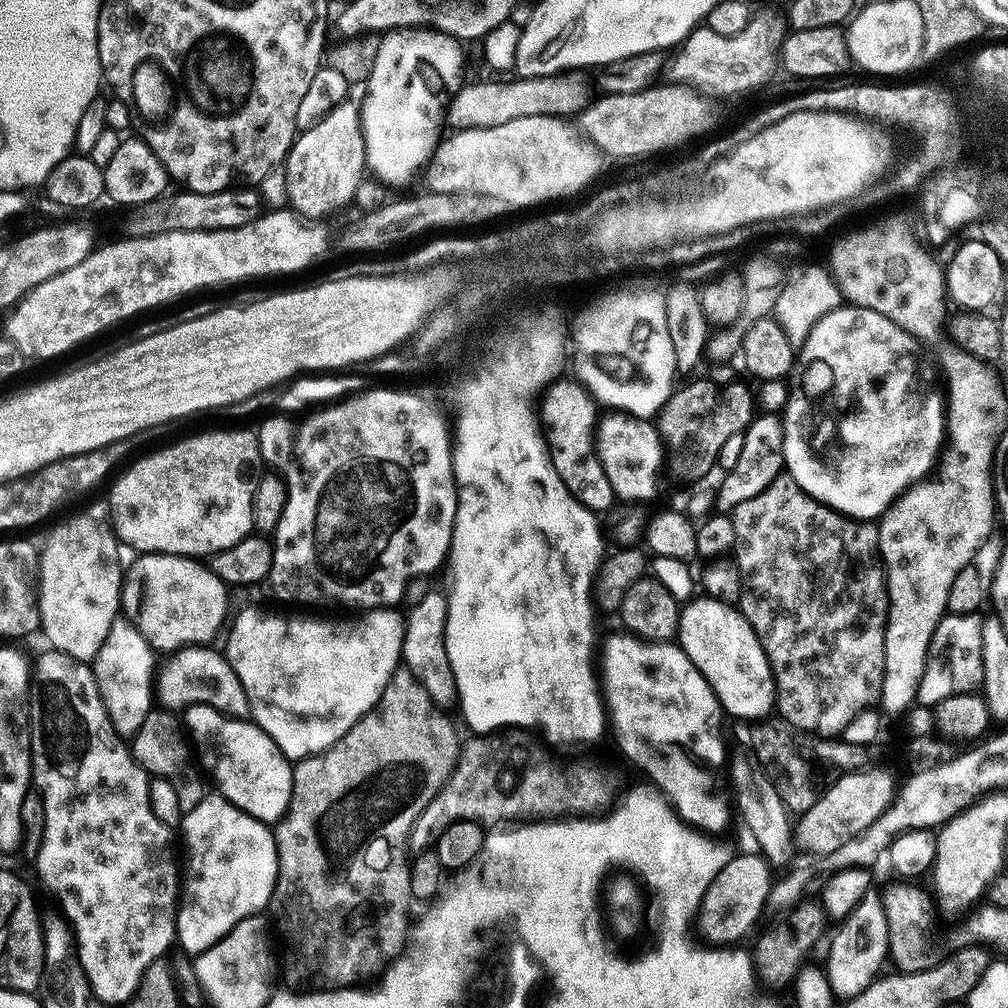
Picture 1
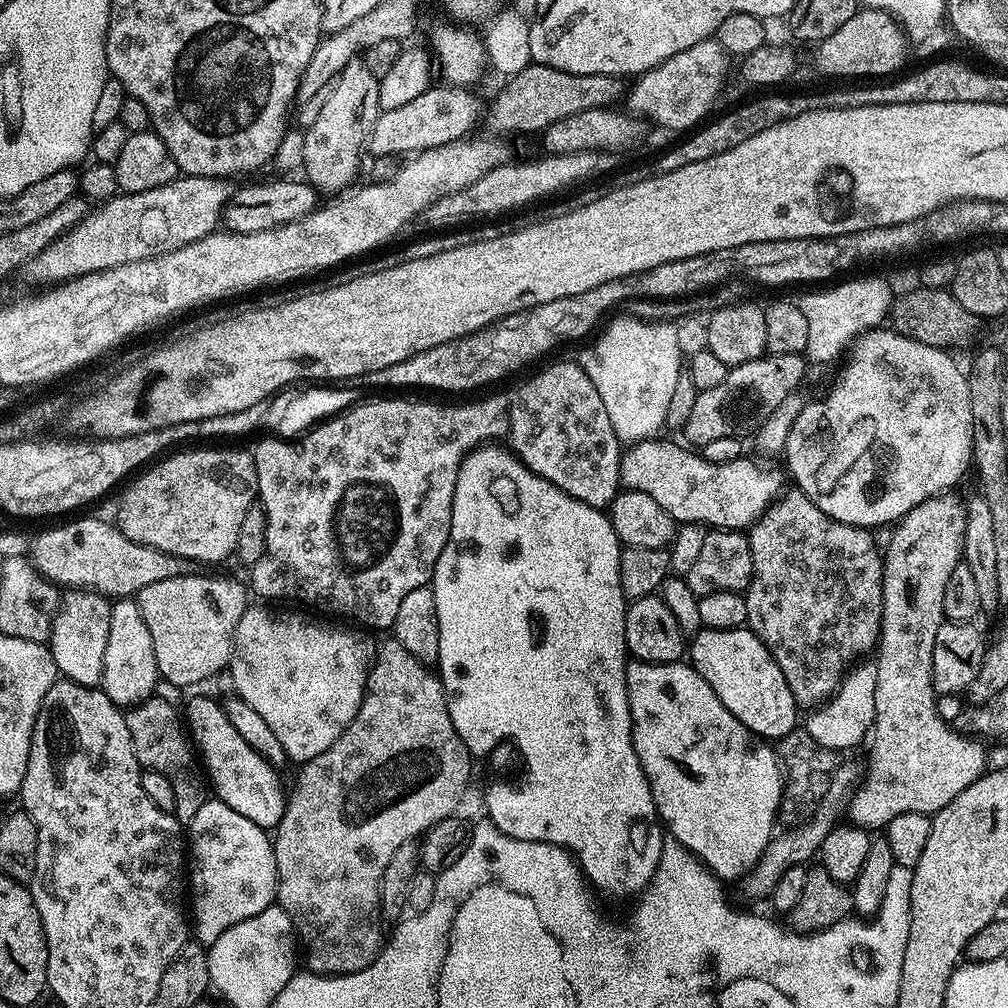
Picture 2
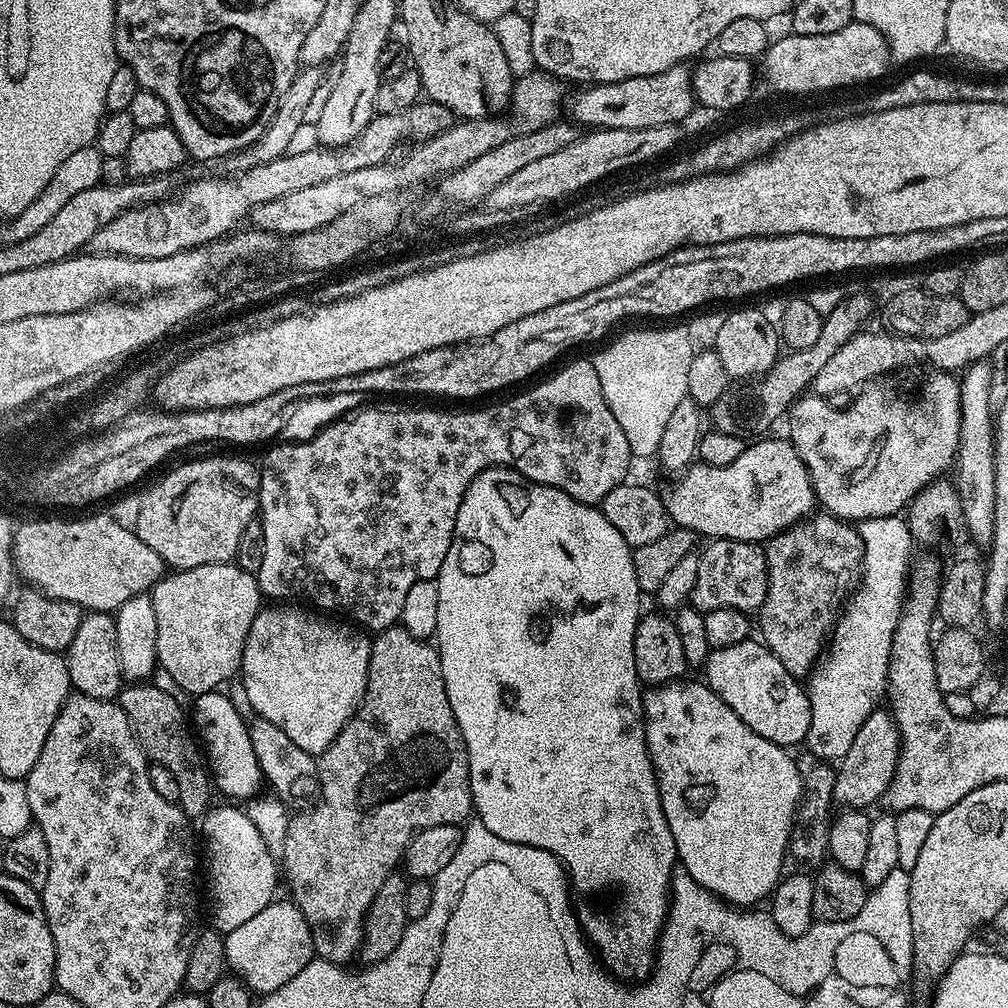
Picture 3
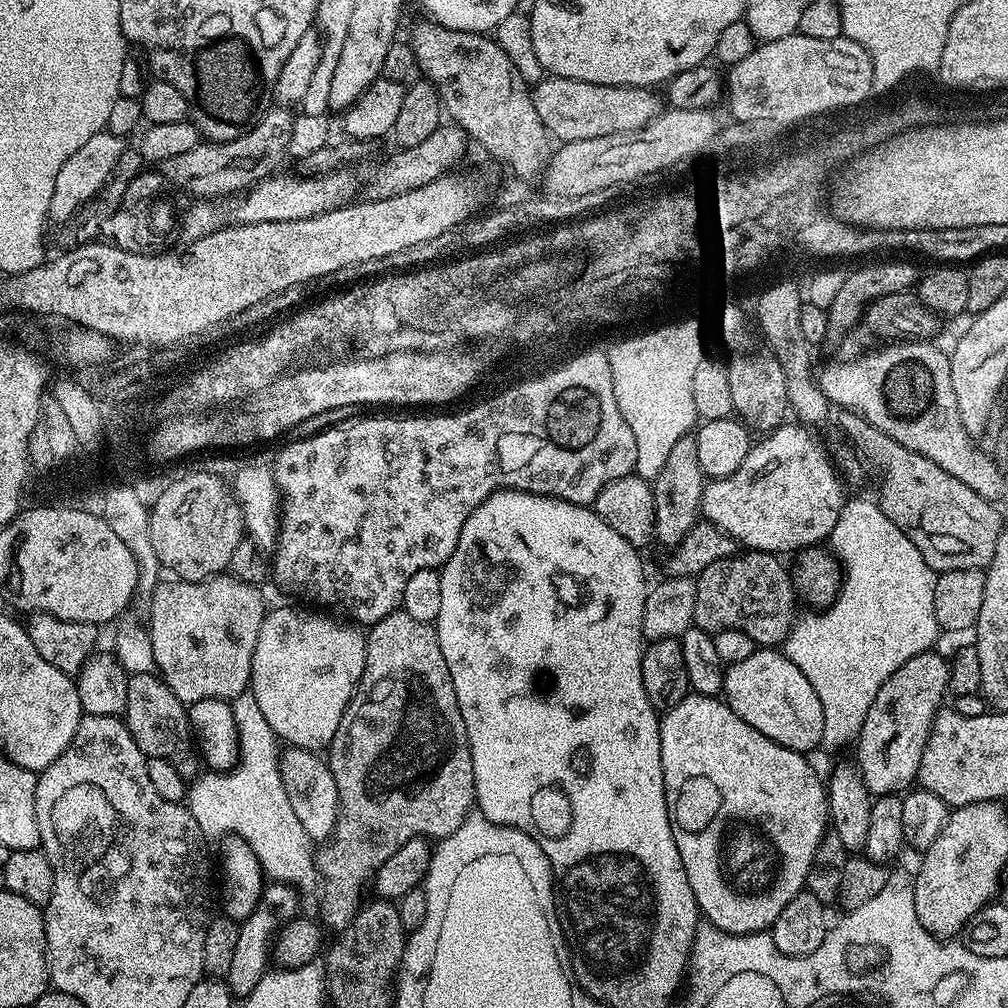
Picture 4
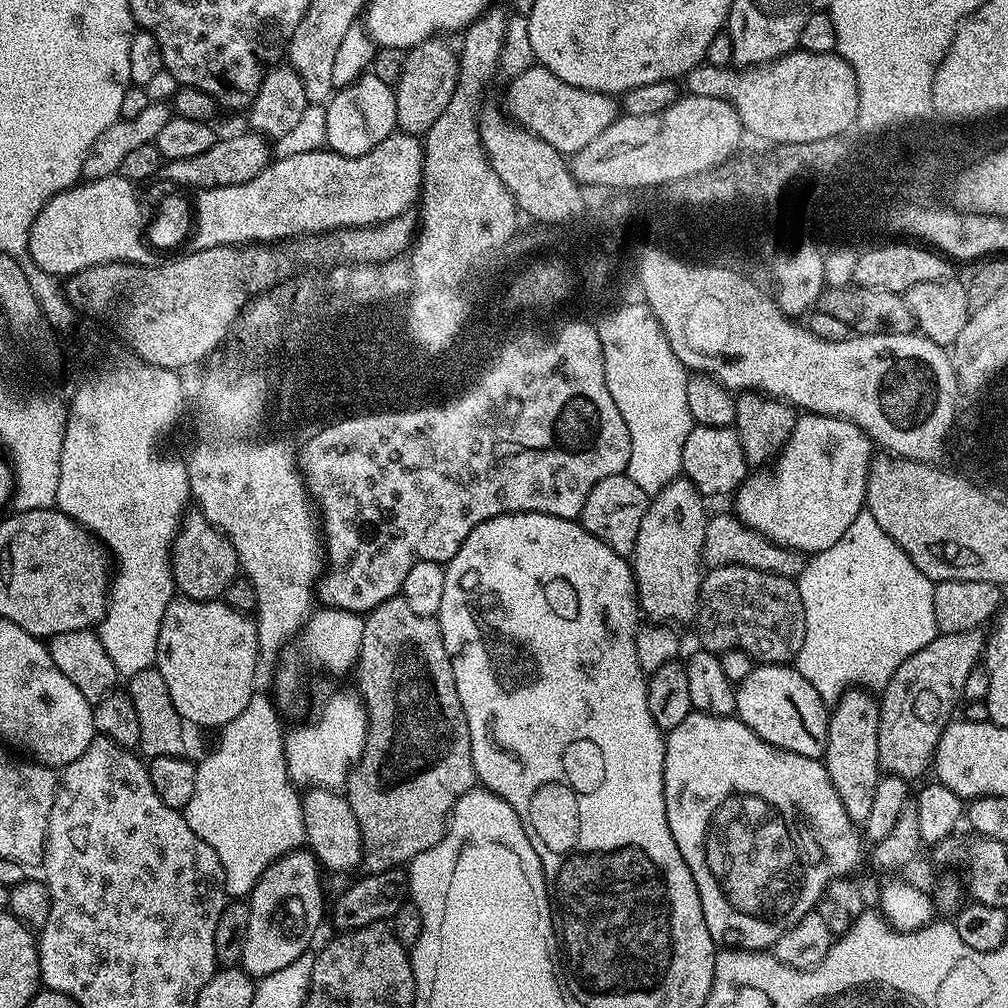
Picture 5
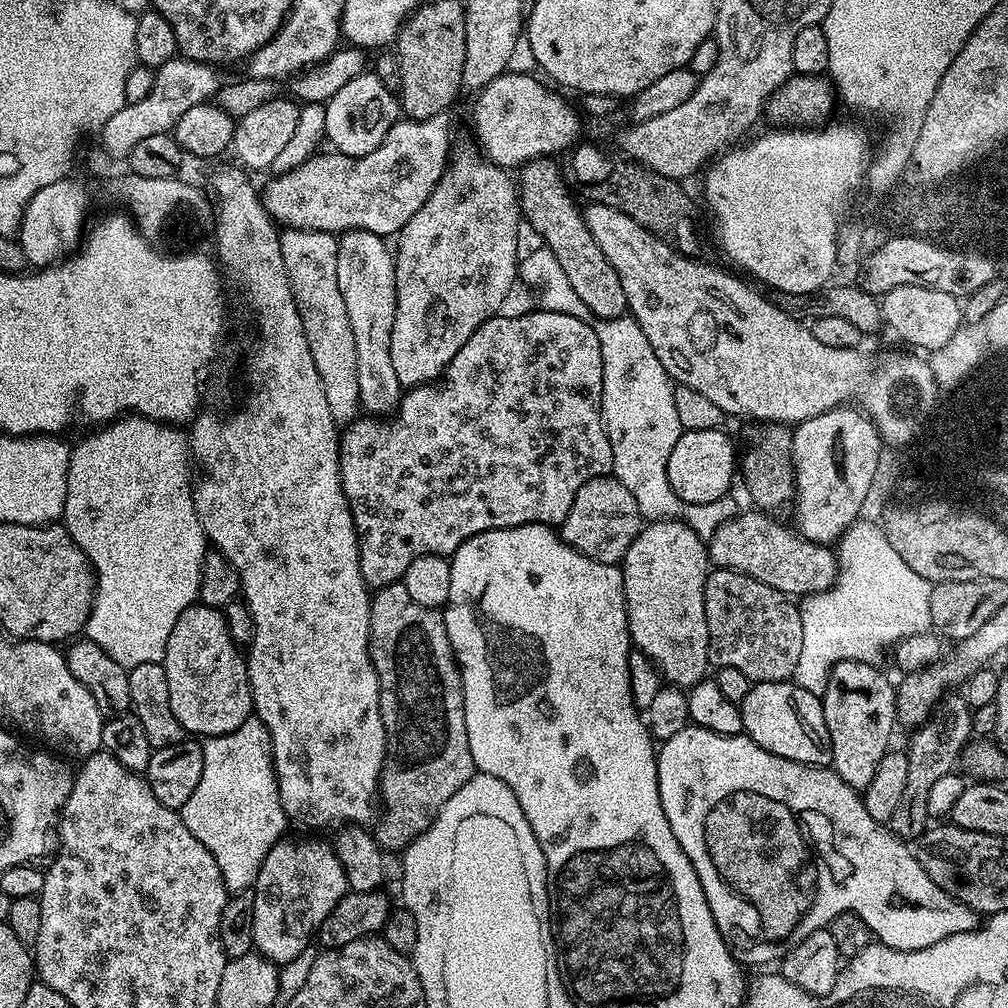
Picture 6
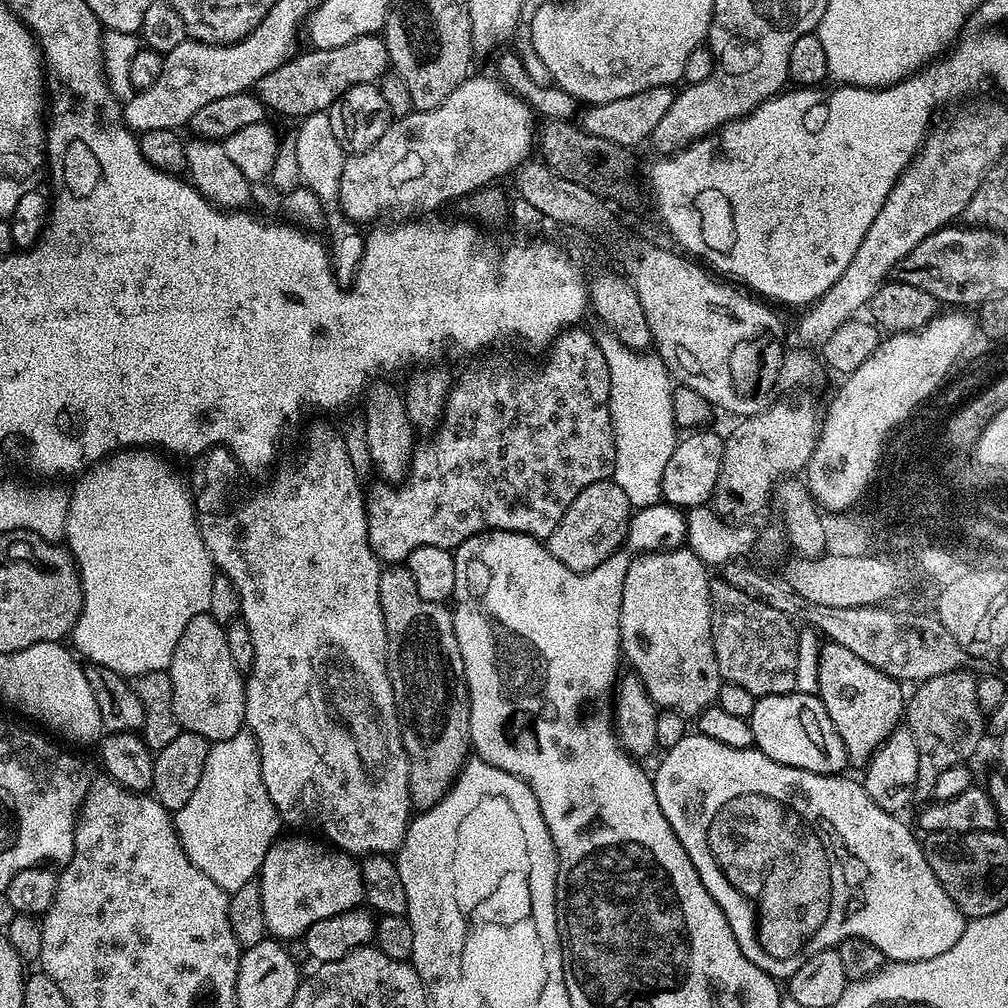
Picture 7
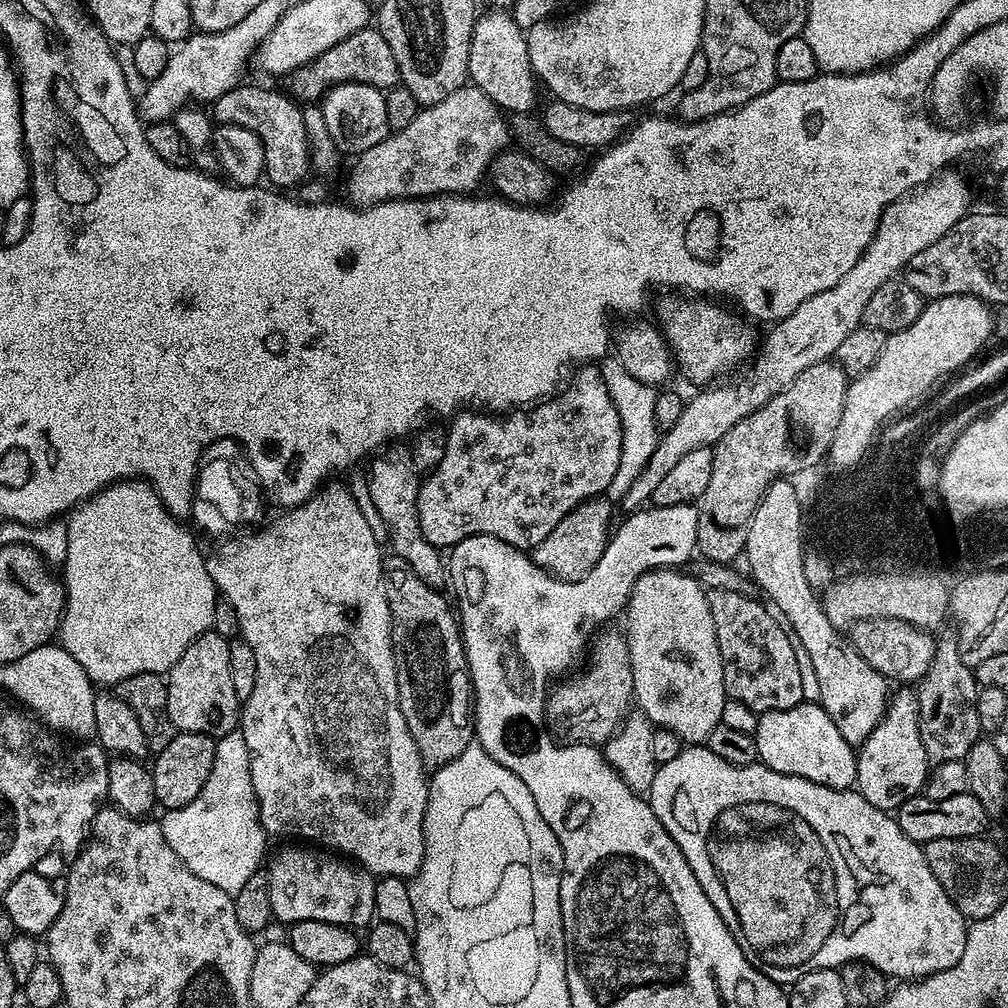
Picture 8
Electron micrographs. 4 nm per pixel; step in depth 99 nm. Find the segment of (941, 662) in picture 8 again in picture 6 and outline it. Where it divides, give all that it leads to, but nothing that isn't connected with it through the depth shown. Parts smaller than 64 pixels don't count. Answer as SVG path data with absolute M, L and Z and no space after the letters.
M948 694L936 705L928 721L911 733L912 741L906 745L908 754L906 786L898 807L894 809L894 814L887 823L890 831L901 840L914 842L930 827L930 817L926 806L926 801L930 799L930 786L934 786L938 778L943 778L945 774L954 771L960 751L962 756L965 749L969 747L973 739L971 738L972 716L974 716L973 709L968 707L963 695Z

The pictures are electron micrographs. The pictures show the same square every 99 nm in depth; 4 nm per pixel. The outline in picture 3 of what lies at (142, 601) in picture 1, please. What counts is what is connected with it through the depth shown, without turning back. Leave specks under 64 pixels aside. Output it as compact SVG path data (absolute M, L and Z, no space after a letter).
M235 562L194 566L165 574L150 589L150 595L157 622L156 659L159 667L164 667L165 674L182 691L192 692L193 697L227 685L240 671L246 634L250 634L250 626L262 607L262 593L255 575L242 570Z

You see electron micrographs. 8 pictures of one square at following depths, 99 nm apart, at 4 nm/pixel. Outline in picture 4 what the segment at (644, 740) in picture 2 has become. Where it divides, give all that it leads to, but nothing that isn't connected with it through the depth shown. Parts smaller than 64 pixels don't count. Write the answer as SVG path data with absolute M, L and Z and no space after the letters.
M690 694L686 698L682 698L682 702L678 702L678 706L674 706L670 711L663 713L663 715L660 716L660 745L662 746L662 774L664 775L664 793L666 794L666 802L668 803L668 817L672 823L674 842L678 842L678 854L682 854L682 866L686 866L686 878L690 878L690 890L694 890L694 898L696 899L697 906L700 908L701 917L703 917L707 923L714 925L718 930L726 930L730 934L768 932L773 922L778 918L778 914L782 914L782 910L786 910L790 898L794 898L798 893L805 891L808 877L812 875L812 866L816 863L816 851L819 850L820 844L824 841L824 837L829 831L828 793L826 791L825 781L822 779L822 776L820 780L819 774L812 769L812 764L808 761L809 757L805 755L805 753L790 750L786 746L782 746L778 742L766 738L766 734L758 734L758 730L754 730L754 726L742 722L742 718L738 718L738 714L734 714L734 710L727 702L714 696L697 696Z

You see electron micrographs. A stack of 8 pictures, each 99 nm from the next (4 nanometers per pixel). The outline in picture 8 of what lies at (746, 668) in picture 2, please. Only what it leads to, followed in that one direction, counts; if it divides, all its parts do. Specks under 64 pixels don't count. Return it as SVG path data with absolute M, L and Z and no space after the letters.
M816 702L765 712L756 727L756 754L770 770L806 778L831 788L851 789L856 782L857 749L842 738L838 726Z

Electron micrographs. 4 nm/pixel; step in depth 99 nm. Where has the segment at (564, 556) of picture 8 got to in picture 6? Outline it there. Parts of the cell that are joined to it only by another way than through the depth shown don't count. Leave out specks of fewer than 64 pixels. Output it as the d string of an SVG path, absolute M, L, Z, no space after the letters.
M609 474L588 480L582 490L574 494L570 514L566 514L563 524L559 525L558 535L586 558L596 560L600 564L619 565L641 527L642 517L638 502L634 502L634 494L630 494L630 490L622 486L622 482L618 482L615 476Z

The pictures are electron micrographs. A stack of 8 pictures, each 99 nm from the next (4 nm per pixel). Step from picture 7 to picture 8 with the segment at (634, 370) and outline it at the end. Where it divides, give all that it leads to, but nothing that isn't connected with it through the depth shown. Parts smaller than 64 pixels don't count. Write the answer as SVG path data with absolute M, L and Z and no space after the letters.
M615 358L605 359L599 365L599 369L606 382L606 390L618 410L618 418L622 426L622 458L618 462L618 474L614 474L614 482L608 487L607 495L612 498L622 498L626 490L630 490L638 474L642 474L654 450L659 446L662 432L654 414L658 392L653 385L634 378L634 374L627 372Z

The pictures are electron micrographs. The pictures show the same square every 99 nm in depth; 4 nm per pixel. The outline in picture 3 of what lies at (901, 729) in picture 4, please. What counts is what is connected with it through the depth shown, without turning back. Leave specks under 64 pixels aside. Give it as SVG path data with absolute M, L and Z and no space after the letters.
M875 710L862 724L854 737L853 745L844 757L838 760L840 769L834 772L832 800L848 810L868 810L871 804L881 799L896 773L900 757L900 731L891 711Z

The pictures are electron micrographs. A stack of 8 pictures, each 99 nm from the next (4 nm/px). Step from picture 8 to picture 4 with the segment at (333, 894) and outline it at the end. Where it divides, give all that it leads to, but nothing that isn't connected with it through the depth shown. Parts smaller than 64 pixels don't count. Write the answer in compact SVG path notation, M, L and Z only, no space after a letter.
M269 883L264 893L260 895L258 906L240 924L237 949L234 950L233 961L230 962L230 970L224 977L230 993L235 999L244 1000L250 995L264 973L269 969L268 964L272 954L272 945L283 922L293 919L297 915L300 900L296 889L288 884Z

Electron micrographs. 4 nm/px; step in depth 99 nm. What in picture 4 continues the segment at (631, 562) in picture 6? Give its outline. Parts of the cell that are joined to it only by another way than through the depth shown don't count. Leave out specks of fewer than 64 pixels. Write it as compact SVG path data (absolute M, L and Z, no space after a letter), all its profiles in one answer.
M695 435L678 438L678 446L670 450L662 470L658 470L656 479L651 481L654 494L654 518L656 519L655 543L675 546L681 544L686 534L701 519L700 503L704 497L706 477L702 466L698 466L698 446Z

